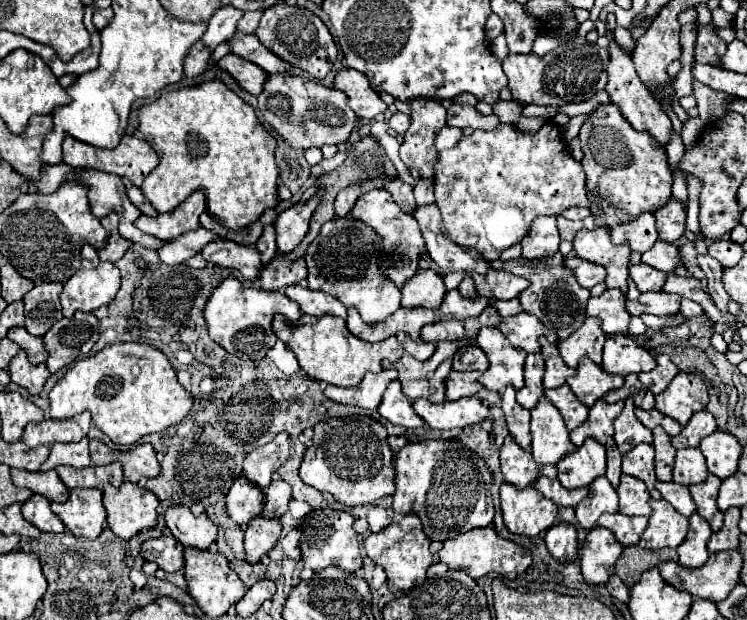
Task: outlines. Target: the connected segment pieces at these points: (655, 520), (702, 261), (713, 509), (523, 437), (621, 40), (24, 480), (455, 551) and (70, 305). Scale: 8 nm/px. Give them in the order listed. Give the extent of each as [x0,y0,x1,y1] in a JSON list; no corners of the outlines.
[[640,498,688,550],[698,254,730,312],[690,474,724,532],[502,386,530,448],[614,26,634,54],[10,468,68,502],[438,528,532,580],[60,246,120,318]]

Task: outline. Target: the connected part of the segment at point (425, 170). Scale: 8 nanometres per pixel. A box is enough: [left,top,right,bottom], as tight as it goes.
[400,98,446,178]

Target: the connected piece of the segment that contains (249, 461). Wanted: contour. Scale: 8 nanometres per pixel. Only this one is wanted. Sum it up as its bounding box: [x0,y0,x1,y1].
[244,434,290,488]

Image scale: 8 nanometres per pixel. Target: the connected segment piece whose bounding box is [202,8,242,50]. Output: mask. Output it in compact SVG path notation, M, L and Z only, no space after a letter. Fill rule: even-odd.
M220 8L220 12L216 12L216 16L212 16L212 20L208 22L208 28L202 36L204 44L214 50L220 42L228 40L228 36L234 36L236 32L236 24L242 18L242 12L236 8Z

